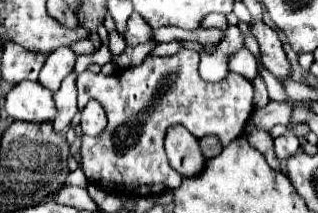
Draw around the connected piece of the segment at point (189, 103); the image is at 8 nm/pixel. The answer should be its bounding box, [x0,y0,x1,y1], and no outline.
[77,51,253,197]

